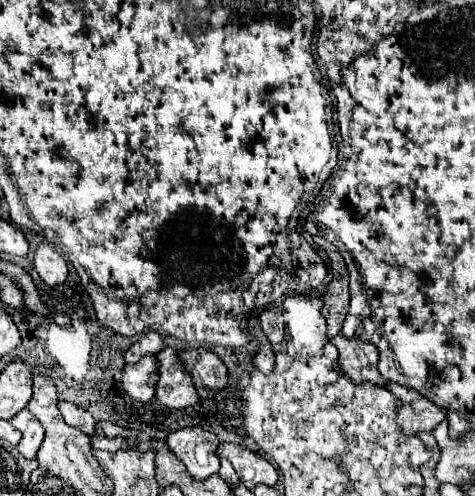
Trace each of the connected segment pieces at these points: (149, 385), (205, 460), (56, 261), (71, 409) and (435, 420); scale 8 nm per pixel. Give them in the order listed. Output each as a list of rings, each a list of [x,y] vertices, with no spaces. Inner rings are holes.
[[[143,356],[137,364],[125,364],[121,386],[133,400],[149,402],[155,388],[155,356]]]
[[[183,428],[169,434],[167,446],[195,480],[205,480],[219,472],[219,458],[215,456],[219,440],[215,434],[203,428]]]
[[[41,244],[35,252],[35,270],[41,276],[41,280],[55,288],[67,280],[67,262],[61,258],[61,254],[53,246]]]
[[[59,402],[59,412],[61,412],[67,426],[79,428],[83,434],[91,434],[95,430],[93,416],[87,410],[75,406],[73,402]]]
[[[391,382],[387,388],[401,400],[401,406],[397,412],[397,424],[403,428],[407,436],[415,436],[425,430],[431,432],[439,422],[447,418],[447,412],[443,408],[423,398],[417,390],[395,382]]]

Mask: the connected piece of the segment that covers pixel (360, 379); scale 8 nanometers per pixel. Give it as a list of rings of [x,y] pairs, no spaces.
[[[337,334],[331,338],[331,344],[339,350],[339,366],[341,370],[355,380],[355,384],[373,382],[379,386],[387,386],[389,382],[379,374],[377,360],[379,352],[377,346],[361,340],[361,338],[345,338],[343,334]]]

